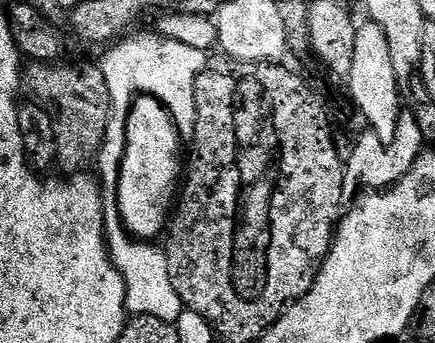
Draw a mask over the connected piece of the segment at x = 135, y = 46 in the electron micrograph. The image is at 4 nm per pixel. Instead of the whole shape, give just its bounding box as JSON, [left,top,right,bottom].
[96,32,210,324]

